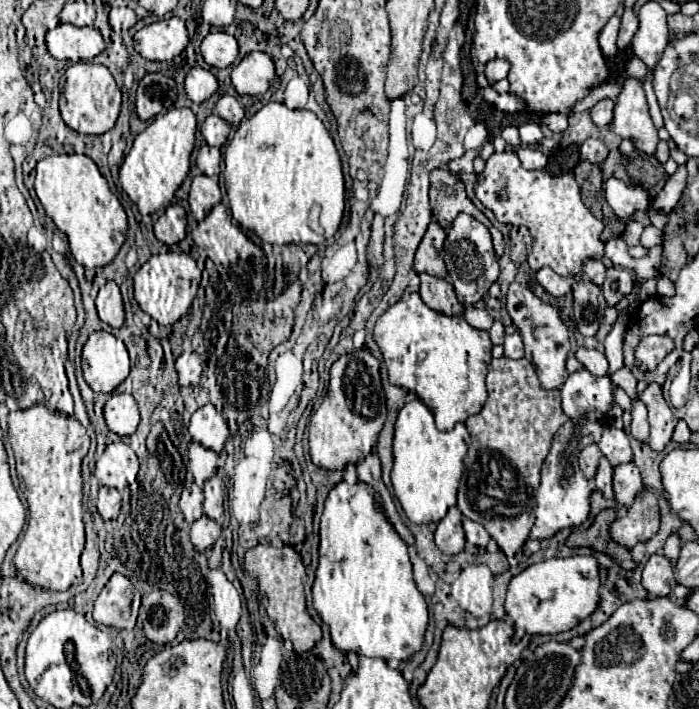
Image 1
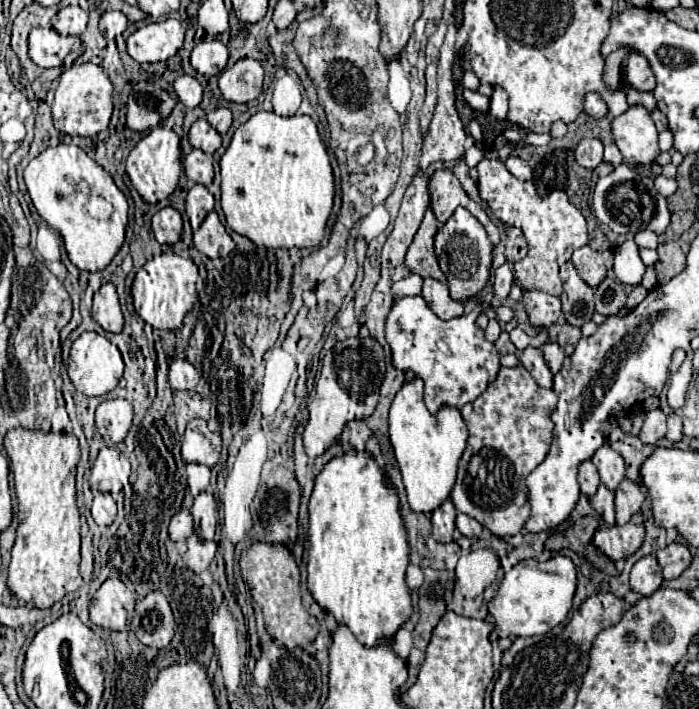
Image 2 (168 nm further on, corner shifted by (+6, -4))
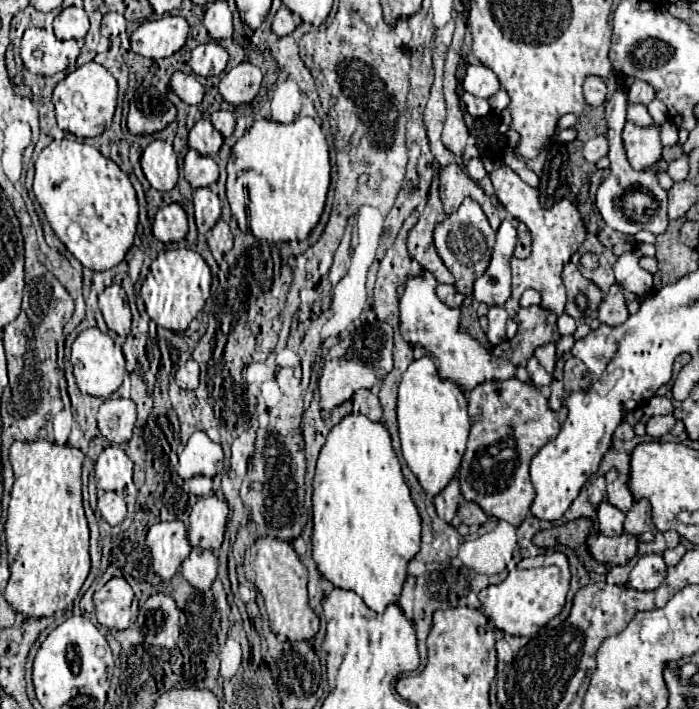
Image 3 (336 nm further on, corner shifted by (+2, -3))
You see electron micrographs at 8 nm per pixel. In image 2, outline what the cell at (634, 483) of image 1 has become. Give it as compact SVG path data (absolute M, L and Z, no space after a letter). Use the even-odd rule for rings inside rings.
M624 479L616 489L616 525L628 523L628 519L642 511L644 495L636 483Z

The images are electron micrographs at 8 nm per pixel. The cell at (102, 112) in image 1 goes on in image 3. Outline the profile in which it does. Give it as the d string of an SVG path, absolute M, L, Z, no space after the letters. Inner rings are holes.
M88 62L80 68L76 68L62 82L58 82L58 86L52 94L58 126L62 130L72 132L78 138L100 136L112 124L112 116L114 116L117 106L117 96L117 82L102 64Z

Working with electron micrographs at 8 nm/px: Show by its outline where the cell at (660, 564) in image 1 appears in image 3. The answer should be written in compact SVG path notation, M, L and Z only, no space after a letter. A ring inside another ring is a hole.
M648 554L648 556L642 556L632 568L628 586L634 590L648 592L648 590L656 590L664 578L666 578L664 558L660 554Z

